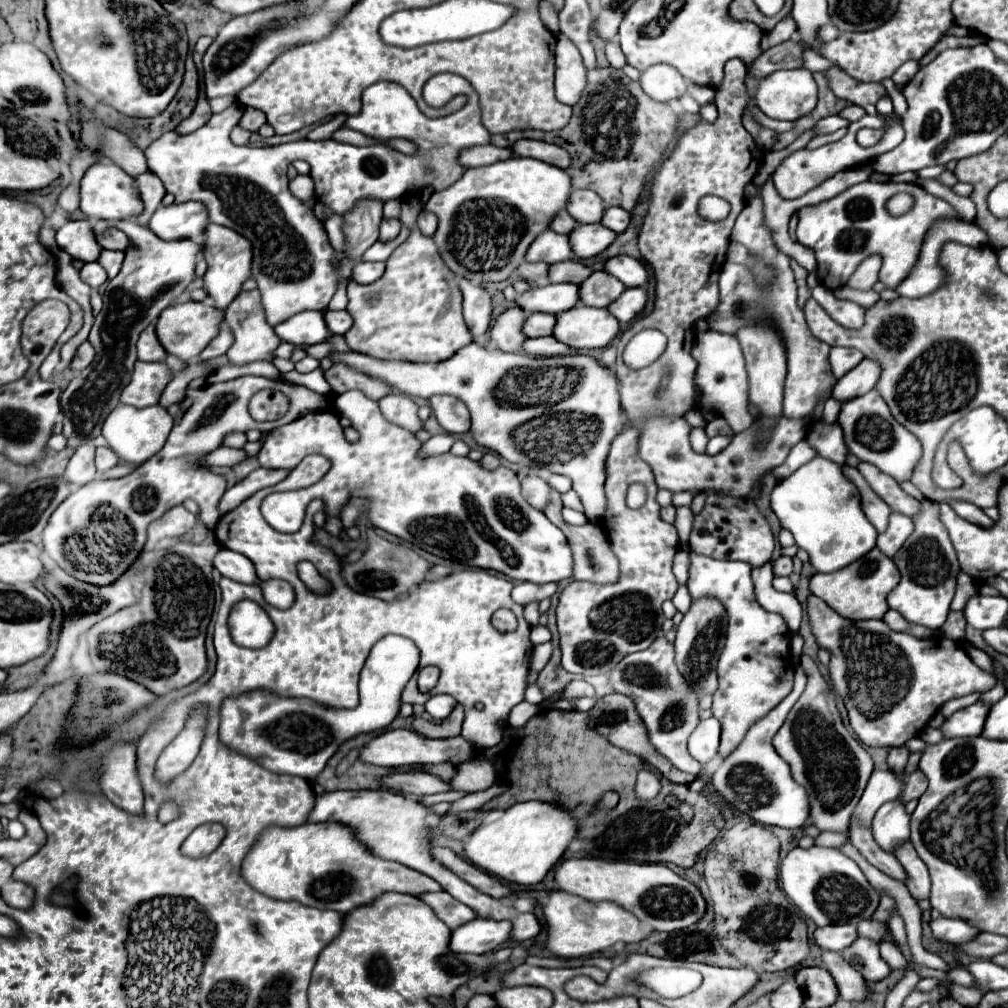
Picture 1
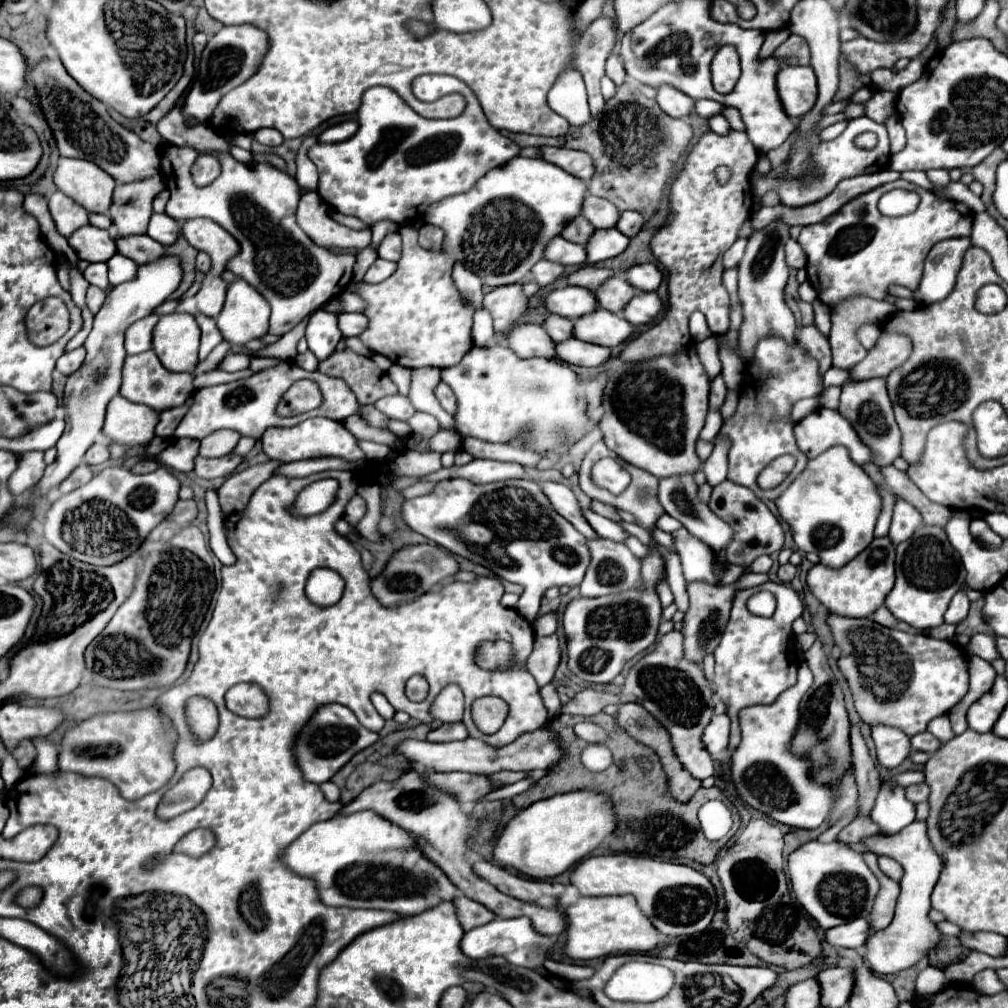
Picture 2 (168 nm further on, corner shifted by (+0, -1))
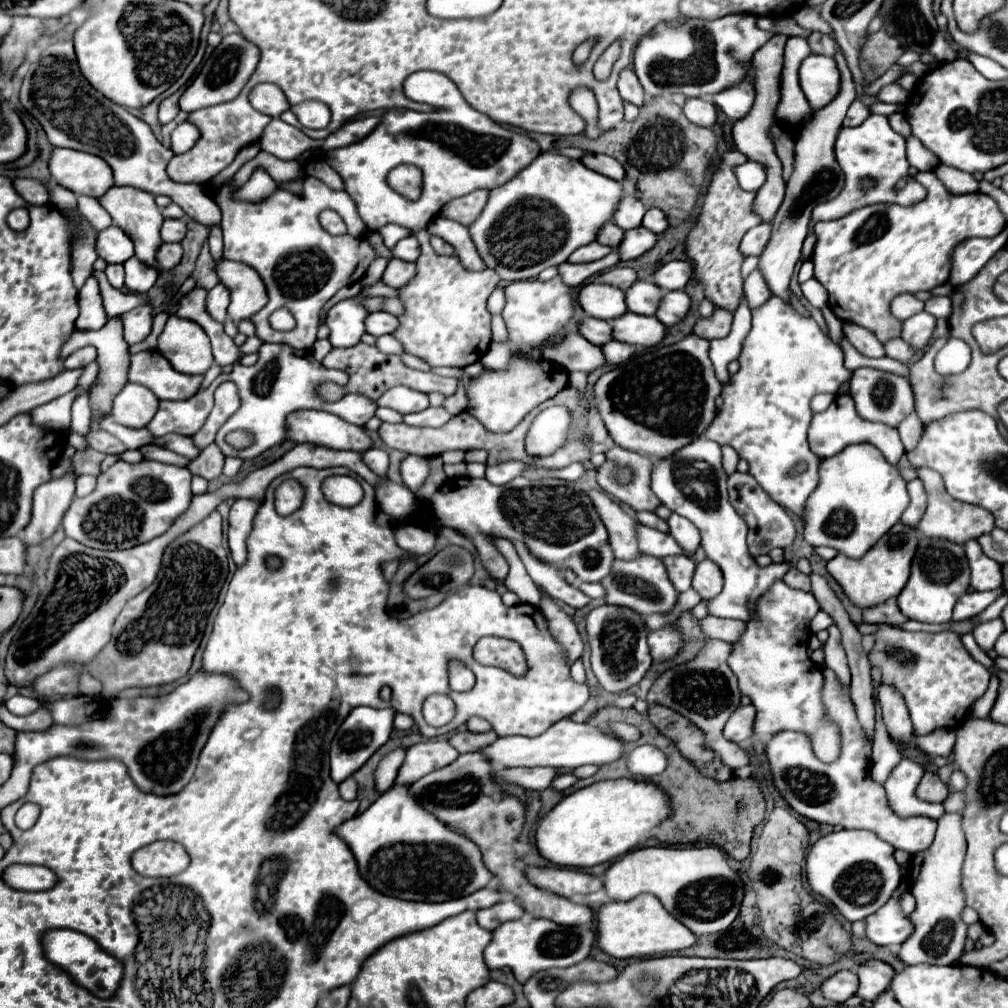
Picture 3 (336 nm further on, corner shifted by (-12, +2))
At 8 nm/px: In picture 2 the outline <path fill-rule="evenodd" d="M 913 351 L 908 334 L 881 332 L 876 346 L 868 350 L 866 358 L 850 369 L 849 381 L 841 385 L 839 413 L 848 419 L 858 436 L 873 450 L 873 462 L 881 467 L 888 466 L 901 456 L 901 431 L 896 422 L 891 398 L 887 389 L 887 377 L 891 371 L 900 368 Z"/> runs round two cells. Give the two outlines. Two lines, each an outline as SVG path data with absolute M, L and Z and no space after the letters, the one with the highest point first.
M881 332L876 346L868 350L866 358L850 369L849 380L865 380L873 377L887 377L891 371L900 368L913 351L908 334Z
M885 377L868 380L849 380L841 385L841 398L837 410L848 419L858 436L873 450L873 462L881 467L888 466L901 456L901 431L896 422Z

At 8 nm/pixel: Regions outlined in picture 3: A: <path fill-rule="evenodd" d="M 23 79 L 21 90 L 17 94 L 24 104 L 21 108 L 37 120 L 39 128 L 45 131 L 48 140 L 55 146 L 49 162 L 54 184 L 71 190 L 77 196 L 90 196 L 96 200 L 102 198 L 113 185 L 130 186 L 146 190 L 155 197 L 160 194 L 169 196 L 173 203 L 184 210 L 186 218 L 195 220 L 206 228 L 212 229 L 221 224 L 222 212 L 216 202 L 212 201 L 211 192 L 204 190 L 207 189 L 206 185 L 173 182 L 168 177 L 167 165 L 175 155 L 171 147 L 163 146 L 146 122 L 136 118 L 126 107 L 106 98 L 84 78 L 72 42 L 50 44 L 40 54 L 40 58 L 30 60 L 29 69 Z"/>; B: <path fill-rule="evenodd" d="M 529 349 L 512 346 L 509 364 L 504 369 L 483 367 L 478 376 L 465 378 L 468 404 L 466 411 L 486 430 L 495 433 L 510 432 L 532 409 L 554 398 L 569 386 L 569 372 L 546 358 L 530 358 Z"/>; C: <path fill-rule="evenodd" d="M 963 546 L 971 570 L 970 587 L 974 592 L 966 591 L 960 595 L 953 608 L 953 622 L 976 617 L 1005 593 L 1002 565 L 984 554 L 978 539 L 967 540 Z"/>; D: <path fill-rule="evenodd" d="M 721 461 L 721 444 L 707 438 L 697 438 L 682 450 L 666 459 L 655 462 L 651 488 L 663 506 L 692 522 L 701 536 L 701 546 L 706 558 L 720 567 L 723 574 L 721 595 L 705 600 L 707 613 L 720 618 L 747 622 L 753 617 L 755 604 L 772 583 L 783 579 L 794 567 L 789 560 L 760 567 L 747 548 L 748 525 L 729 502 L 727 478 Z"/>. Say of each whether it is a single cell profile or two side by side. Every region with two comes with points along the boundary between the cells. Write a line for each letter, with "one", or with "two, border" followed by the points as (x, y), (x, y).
A: two, border (55, 147), (77, 149), (100, 157), (111, 169), (112, 180), (115, 184)
B: one
C: two, border (1002, 587), (988, 590), (974, 591)
D: one

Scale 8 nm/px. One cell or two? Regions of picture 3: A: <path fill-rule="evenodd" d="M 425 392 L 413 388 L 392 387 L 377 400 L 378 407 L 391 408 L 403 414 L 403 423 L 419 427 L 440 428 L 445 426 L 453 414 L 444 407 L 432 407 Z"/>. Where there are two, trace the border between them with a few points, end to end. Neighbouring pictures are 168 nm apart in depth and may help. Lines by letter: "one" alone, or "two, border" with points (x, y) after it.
A: two, border (430, 406), (420, 411), (403, 415)

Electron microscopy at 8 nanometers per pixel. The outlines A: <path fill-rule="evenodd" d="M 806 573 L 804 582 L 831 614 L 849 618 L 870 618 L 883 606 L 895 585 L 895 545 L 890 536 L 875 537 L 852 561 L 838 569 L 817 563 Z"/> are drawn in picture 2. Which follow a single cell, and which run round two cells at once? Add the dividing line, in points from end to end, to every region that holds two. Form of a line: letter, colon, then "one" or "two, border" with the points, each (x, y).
A: one

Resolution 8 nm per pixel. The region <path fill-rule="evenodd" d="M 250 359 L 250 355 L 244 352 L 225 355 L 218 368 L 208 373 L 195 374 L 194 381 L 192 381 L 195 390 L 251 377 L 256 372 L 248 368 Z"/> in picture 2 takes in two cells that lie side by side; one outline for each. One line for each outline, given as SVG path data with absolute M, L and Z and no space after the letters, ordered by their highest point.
M238 352L235 354L227 354L224 360L219 363L217 369L227 371L228 373L235 373L235 371L242 371L249 367L251 357L248 353Z
M216 368L208 373L195 374L194 381L192 381L192 383L194 383L194 388L196 390L207 386L210 387L213 385L230 383L232 381L239 381L239 379L251 377L254 373L256 372L249 368L242 371L235 371L235 373L228 373L227 371L221 371Z

